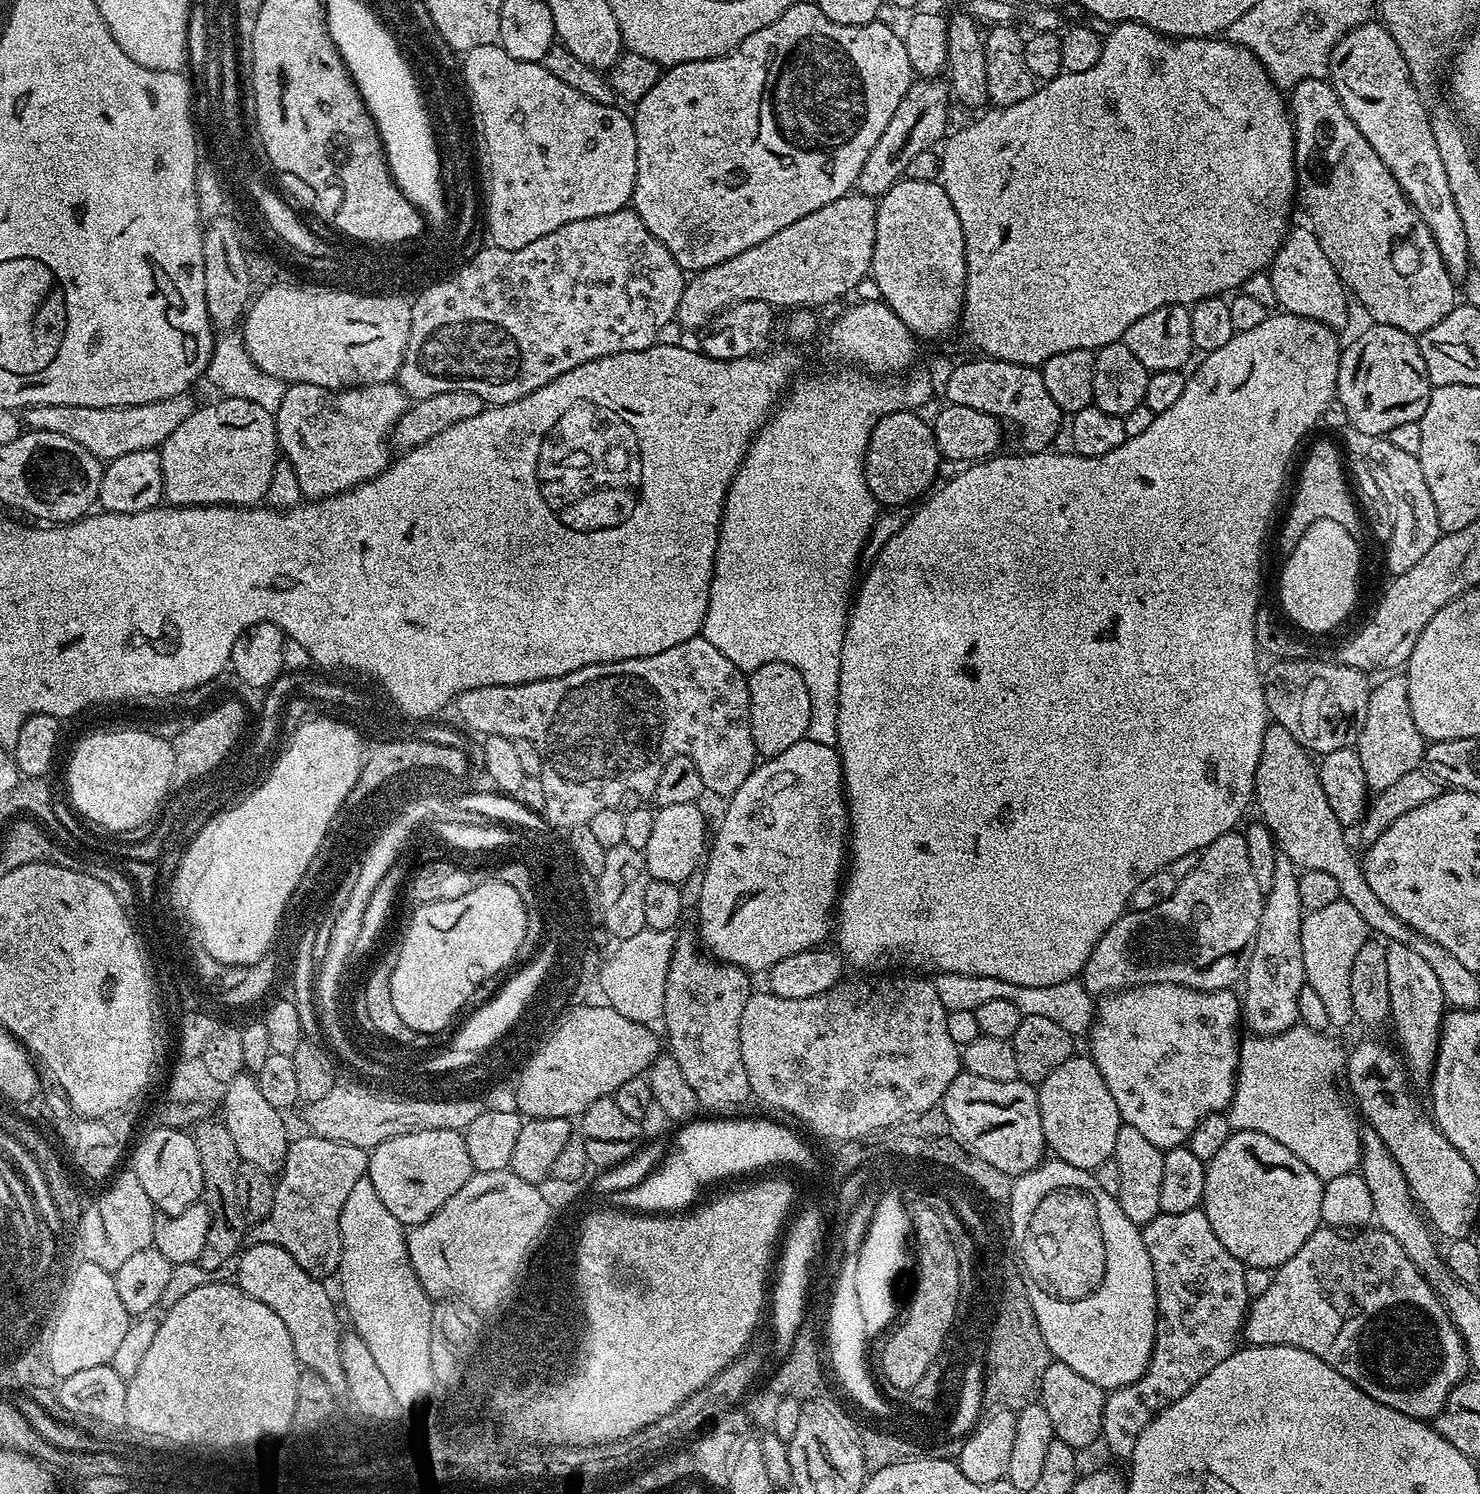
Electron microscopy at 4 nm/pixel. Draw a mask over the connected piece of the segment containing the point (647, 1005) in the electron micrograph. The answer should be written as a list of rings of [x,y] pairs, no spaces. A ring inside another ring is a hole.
[[[644,928],[634,938],[626,938],[615,945],[612,957],[601,964],[598,981],[599,991],[604,991],[603,999],[616,1007],[618,1014],[630,1018],[635,1024],[651,1025],[664,1015],[664,991],[666,974],[672,951],[676,945],[677,933],[673,930]]]

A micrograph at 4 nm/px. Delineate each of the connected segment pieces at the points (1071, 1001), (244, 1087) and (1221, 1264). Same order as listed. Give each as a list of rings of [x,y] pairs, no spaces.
[[[947,970],[939,973],[934,983],[938,990],[938,998],[942,998],[942,1006],[949,1012],[954,1010],[970,1010],[975,1012],[982,1002],[990,1002],[994,998],[1002,998],[1010,993],[1010,998],[1025,1014],[1058,1014],[1062,1030],[1066,1030],[1073,1038],[1080,1038],[1091,1029],[1096,1019],[1096,1004],[1093,993],[1084,989],[1079,979],[1070,978],[1057,984],[1011,984],[1003,976],[971,976]]]
[[[241,1074],[230,1081],[223,1089],[224,1116],[222,1123],[230,1130],[230,1138],[234,1138],[234,1150],[238,1150],[241,1161],[253,1164],[267,1176],[275,1177],[286,1162],[286,1154],[290,1143],[290,1135],[284,1129],[281,1109],[270,1106],[266,1098],[262,1098],[262,1090],[258,1090],[255,1075]]]
[[[1203,1207],[1186,1210],[1186,1214],[1161,1212],[1150,1223],[1143,1225],[1142,1231],[1146,1254],[1150,1254],[1150,1262],[1154,1266],[1156,1341],[1148,1369],[1142,1378],[1121,1388],[1113,1388],[1105,1395],[1100,1431],[1102,1444],[1108,1447],[1109,1454],[1124,1458],[1131,1457],[1137,1438],[1159,1412],[1178,1402],[1178,1398],[1198,1386],[1198,1382],[1202,1382],[1202,1378],[1206,1378],[1206,1374],[1210,1374],[1218,1362],[1226,1362],[1226,1358],[1237,1351],[1242,1340],[1244,1318],[1250,1307],[1246,1265],[1234,1258],[1234,1254],[1222,1246],[1222,1242],[1218,1242],[1218,1234],[1214,1234],[1214,1226],[1210,1226],[1210,1218],[1206,1218]]]

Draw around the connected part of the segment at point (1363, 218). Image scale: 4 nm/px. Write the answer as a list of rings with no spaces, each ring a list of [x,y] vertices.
[[[1327,79],[1300,80],[1291,85],[1290,92],[1292,100],[1290,96],[1287,105],[1292,118],[1296,190],[1299,199],[1304,199],[1307,223],[1345,289],[1354,297],[1355,303],[1357,300],[1368,311],[1369,321],[1394,326],[1418,338],[1430,330],[1430,326],[1442,322],[1458,303],[1457,281],[1449,275],[1430,227],[1404,196],[1386,162],[1374,154],[1374,146],[1362,138],[1362,130],[1350,122],[1350,114],[1342,110],[1342,102]]]

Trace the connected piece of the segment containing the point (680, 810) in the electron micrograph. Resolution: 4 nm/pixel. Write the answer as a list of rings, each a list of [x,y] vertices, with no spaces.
[[[699,803],[683,804],[666,806],[656,812],[650,839],[643,850],[646,870],[651,879],[683,885],[684,880],[697,875],[706,852],[706,839],[710,834],[710,828],[708,832],[707,826],[704,825],[704,812],[700,807]]]

